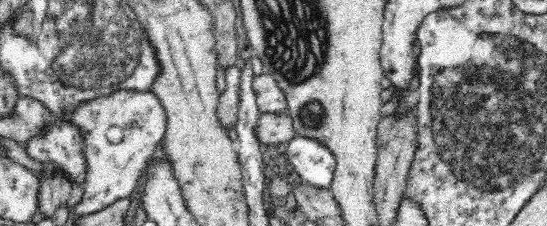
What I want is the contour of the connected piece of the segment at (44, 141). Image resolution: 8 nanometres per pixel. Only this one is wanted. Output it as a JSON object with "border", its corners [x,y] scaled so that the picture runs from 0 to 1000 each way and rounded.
{"border":[[[106,535],[79,597],[59,615],[48,664],[62,708],[84,717],[84,739],[95,757],[121,761],[132,810],[150,823],[157,739],[152,646],[143,562],[122,535]]]}

